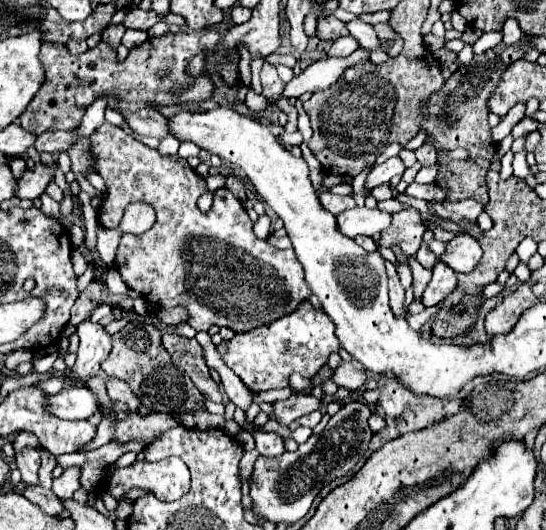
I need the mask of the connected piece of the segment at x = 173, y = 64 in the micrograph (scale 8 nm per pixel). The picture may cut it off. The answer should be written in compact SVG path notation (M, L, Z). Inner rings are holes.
M184 28L180 32L168 32L160 38L148 38L140 46L132 48L124 62L118 62L116 50L110 50L110 46L106 46L104 42L78 56L70 54L64 44L42 44L38 58L42 62L46 82L32 98L30 106L26 108L26 114L22 114L20 126L32 134L42 134L46 130L74 130L80 124L86 108L100 94L108 98L108 106L118 110L122 110L122 106L126 106L126 110L150 108L154 106L154 102L162 92L168 94L166 96L168 102L174 102L174 92L184 92L184 102L210 100L214 90L210 78L206 74L202 74L200 78L192 78L184 72L184 68L188 60L192 60L192 56L196 54L206 56L214 52L220 40L222 40L222 34L218 30ZM156 74L166 74L166 78L158 78ZM116 94L122 96L120 102Z

